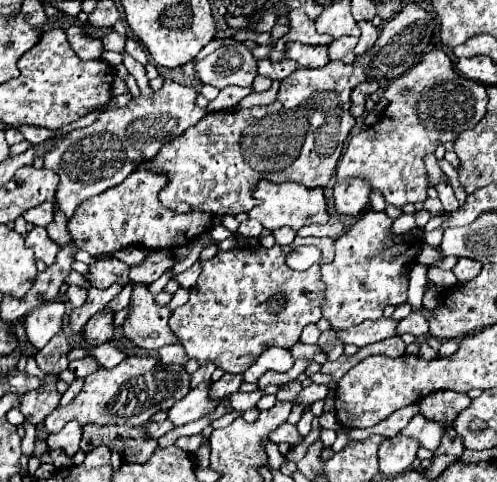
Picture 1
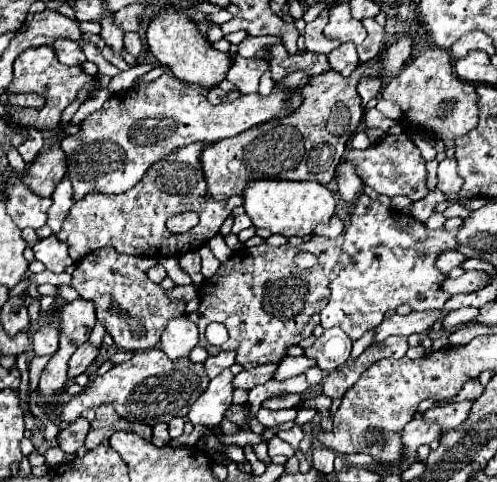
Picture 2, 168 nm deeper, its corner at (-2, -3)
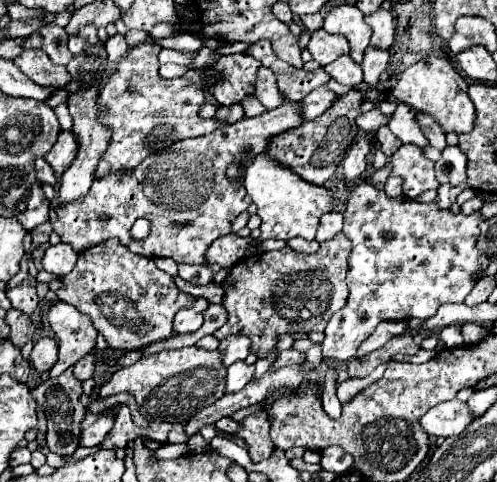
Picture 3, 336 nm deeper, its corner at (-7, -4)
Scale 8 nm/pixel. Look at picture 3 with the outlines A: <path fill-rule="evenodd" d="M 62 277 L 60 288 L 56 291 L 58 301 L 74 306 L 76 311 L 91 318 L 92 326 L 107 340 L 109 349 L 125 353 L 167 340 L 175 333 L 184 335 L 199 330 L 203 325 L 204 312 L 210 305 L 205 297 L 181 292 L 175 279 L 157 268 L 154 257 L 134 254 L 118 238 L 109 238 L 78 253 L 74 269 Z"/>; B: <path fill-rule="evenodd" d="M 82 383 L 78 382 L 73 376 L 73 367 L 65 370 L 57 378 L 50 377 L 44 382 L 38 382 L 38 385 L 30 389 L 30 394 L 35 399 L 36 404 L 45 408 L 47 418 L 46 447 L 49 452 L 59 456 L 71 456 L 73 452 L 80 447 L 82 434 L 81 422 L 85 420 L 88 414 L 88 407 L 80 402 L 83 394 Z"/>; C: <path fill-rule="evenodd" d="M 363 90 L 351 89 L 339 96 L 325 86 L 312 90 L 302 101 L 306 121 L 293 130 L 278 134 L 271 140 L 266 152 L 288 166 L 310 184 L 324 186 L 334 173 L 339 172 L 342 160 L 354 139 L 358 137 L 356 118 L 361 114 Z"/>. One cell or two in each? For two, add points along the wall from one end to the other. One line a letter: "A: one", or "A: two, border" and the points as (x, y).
A: two, border (195, 297), (193, 302), (183, 306), (174, 315), (172, 322), (174, 333)
B: one
C: two, border (340, 97), (321, 114), (306, 121)

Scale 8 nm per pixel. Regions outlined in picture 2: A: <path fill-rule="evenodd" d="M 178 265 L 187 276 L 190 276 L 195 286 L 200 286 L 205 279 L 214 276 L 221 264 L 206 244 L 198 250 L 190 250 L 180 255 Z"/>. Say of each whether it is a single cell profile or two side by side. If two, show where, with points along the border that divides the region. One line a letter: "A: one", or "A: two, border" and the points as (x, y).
A: two, border (198, 250), (200, 271), (204, 279)

